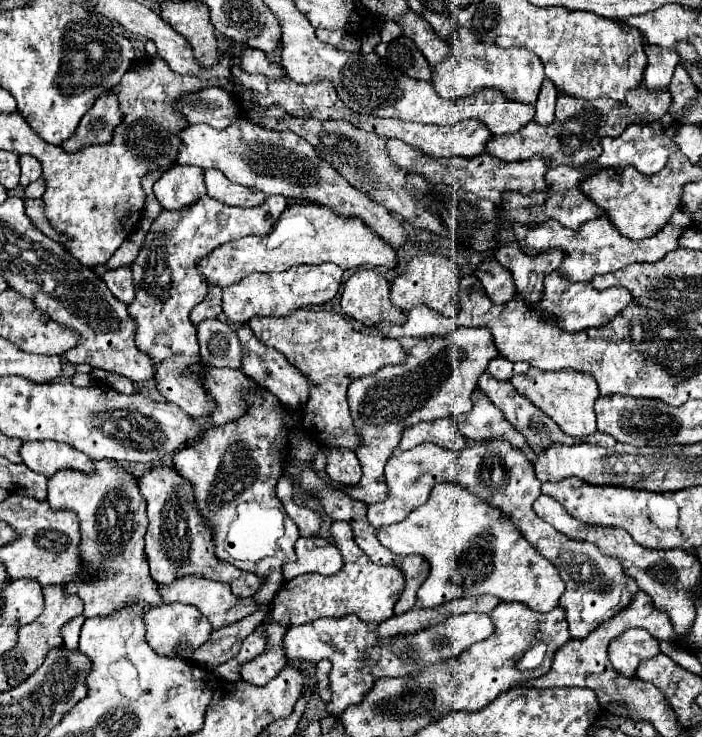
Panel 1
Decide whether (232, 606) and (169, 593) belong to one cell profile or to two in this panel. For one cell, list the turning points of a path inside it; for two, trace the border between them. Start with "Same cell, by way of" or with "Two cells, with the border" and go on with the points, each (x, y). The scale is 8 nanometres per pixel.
Same cell, by way of (198, 591)

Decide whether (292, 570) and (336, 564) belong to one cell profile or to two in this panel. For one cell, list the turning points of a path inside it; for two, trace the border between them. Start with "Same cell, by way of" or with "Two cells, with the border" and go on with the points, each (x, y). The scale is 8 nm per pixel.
Same cell, by way of (330, 557)

